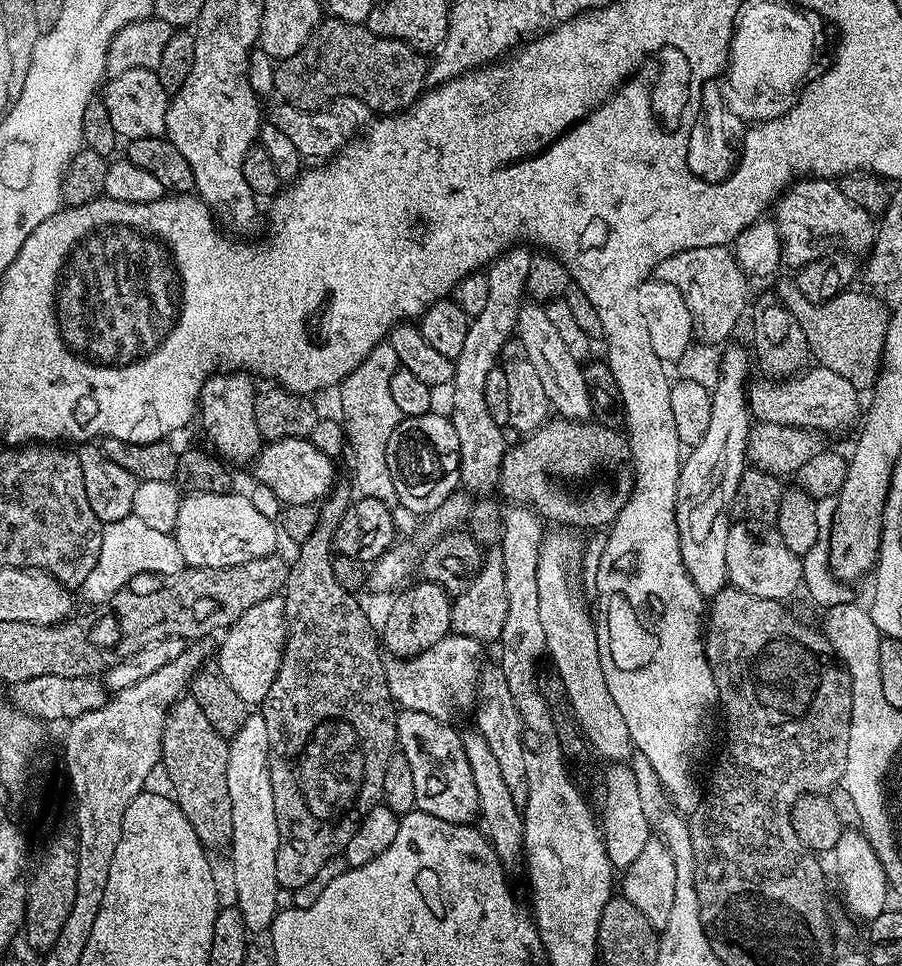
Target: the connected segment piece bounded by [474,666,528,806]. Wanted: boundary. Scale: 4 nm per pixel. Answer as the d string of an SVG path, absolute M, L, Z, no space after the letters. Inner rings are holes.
M498 666L485 667L478 681L478 699L474 705L476 712L475 731L486 740L491 753L502 770L503 781L514 802L523 806L528 798L528 782L526 780L526 754L524 753L524 727L518 714L518 706L514 698L510 698L510 686L506 686L506 678Z

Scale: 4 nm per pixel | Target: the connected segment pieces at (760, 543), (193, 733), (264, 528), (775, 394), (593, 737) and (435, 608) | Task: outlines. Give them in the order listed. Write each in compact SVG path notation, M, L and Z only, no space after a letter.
M755 522L733 523L729 530L729 537L726 538L726 572L727 583L738 590L746 590L746 594L754 594L758 598L767 600L779 600L788 602L788 599L800 592L802 588L803 566L801 557L794 555L790 546L782 542L782 538L776 533L775 527L765 526Z
M181 698L169 708L164 719L160 758L162 772L164 768L172 783L171 795L182 814L186 814L186 822L194 826L194 834L198 834L202 846L206 850L227 849L232 843L232 803L230 786L226 786L228 740L210 726L196 700Z
M233 490L226 494L187 493L180 501L174 539L180 547L181 561L189 568L221 568L222 566L238 566L238 562L250 562L250 558L271 556L277 551L277 525L259 513L248 501L247 495Z
M819 366L809 367L795 376L777 380L760 378L757 384L752 382L747 385L747 405L753 421L809 428L811 432L821 434L840 432L852 423L855 425L862 412L860 398L861 393L845 378Z
M560 526L555 530L557 532L545 531L538 554L538 611L542 617L542 630L546 634L548 647L546 656L549 661L552 659L552 664L560 675L560 684L568 695L568 704L572 707L577 722L580 723L577 724L579 731L584 733L591 751L597 752L604 760L624 760L634 752L630 730L626 730L622 713L618 710L618 706L614 706L614 698L610 698L610 690L606 686L606 674L602 670L602 658L598 650L594 616L589 605L587 608L580 601L580 596L576 593L576 580L572 577L572 567L576 564L575 556L580 552L580 540L575 536L577 533L567 527Z
M427 582L419 583L409 583L392 596L393 606L390 618L387 619L382 631L382 644L385 649L388 647L392 651L391 655L396 658L417 656L420 652L425 652L427 648L434 646L434 642L449 635L452 627L453 597L449 596L448 591L442 586Z

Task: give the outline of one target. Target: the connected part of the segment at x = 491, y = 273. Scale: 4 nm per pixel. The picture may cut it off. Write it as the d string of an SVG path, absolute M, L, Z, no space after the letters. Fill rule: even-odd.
M524 246L505 249L487 267L485 276L489 295L485 308L469 323L465 345L454 361L455 374L450 385L450 410L448 417L457 431L460 462L460 482L469 493L488 492L500 482L500 467L507 452L503 427L490 416L485 400L486 375L496 367L504 344L515 333L517 315L524 293L533 253ZM525 248L525 249L524 249ZM528 250L528 251L527 251ZM468 488L469 489L468 489Z

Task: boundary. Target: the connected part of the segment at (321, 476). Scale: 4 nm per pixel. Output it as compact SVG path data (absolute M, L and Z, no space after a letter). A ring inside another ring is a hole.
M282 438L281 440L273 440L265 443L261 447L260 453L254 461L254 469L256 468L256 477L254 477L254 480L255 483L265 484L270 490L274 490L274 494L278 494L281 505L316 504L323 500L334 487L332 475L335 474L336 468L332 464L335 464L333 457L322 454L322 450L318 450L312 444L311 439Z

